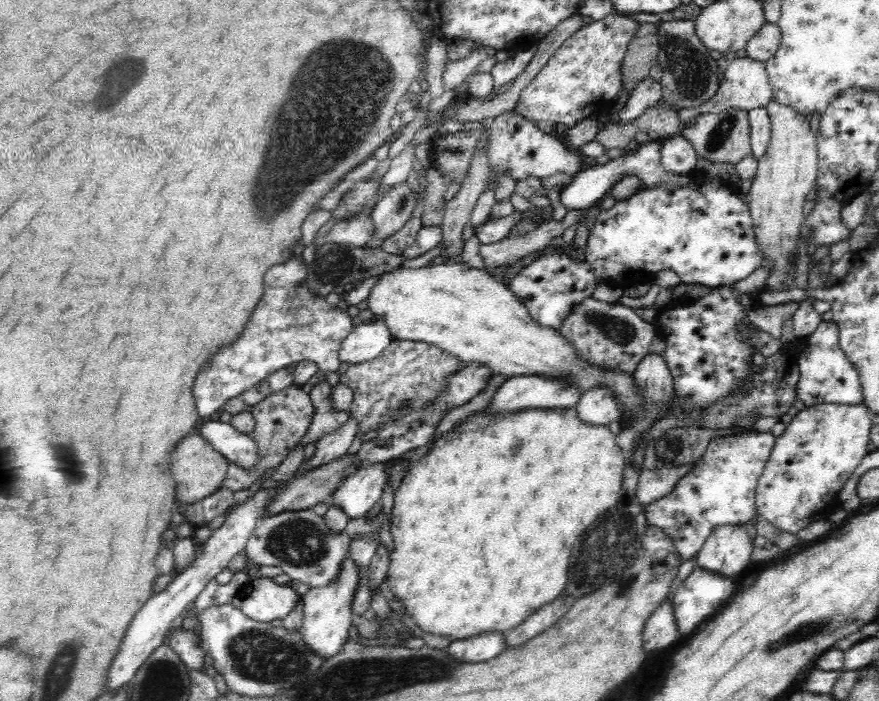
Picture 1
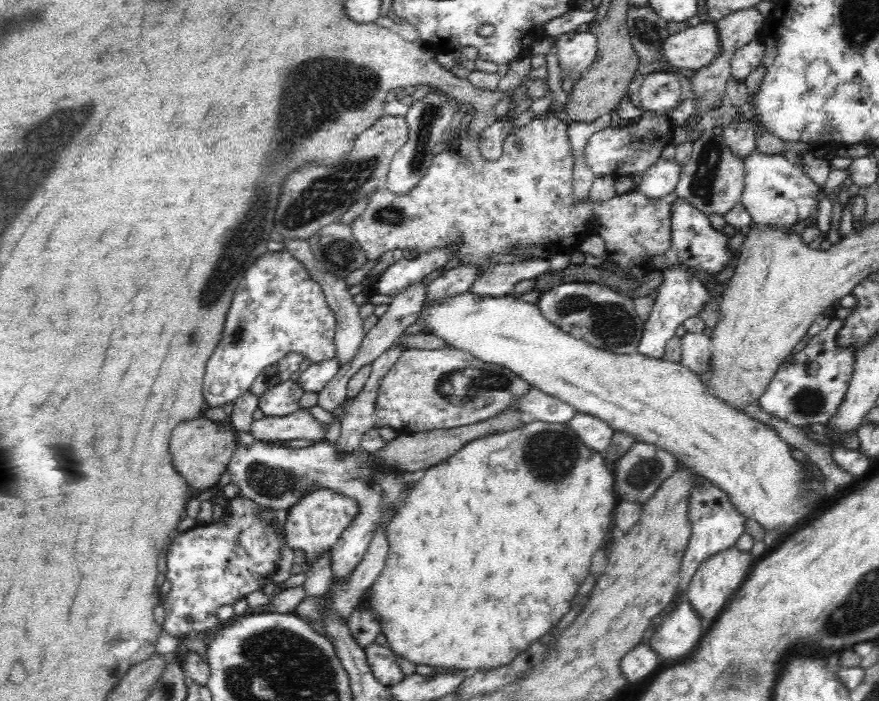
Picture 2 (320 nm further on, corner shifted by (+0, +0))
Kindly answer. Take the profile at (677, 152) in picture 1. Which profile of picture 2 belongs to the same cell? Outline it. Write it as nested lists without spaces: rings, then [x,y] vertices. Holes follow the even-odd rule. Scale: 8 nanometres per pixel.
[[[660,158],[654,166],[650,166],[644,176],[638,191],[650,199],[661,199],[675,192],[679,182],[680,166],[675,161]]]

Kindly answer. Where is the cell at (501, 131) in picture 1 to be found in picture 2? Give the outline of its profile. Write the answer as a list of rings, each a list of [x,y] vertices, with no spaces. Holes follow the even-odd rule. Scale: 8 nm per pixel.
[[[644,111],[638,118],[624,122],[624,126],[602,128],[597,130],[587,142],[586,165],[596,178],[612,176],[618,180],[624,176],[642,177],[650,166],[661,158],[662,151],[671,145],[674,124],[668,115]]]

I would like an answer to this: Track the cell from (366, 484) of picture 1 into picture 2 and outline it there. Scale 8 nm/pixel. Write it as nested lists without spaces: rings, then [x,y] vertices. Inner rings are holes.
[[[328,489],[315,490],[306,494],[304,498],[291,506],[286,514],[283,536],[287,545],[294,551],[301,551],[304,555],[304,570],[308,569],[320,555],[329,553],[339,541],[344,529],[354,520],[358,512],[356,501],[334,493]]]

